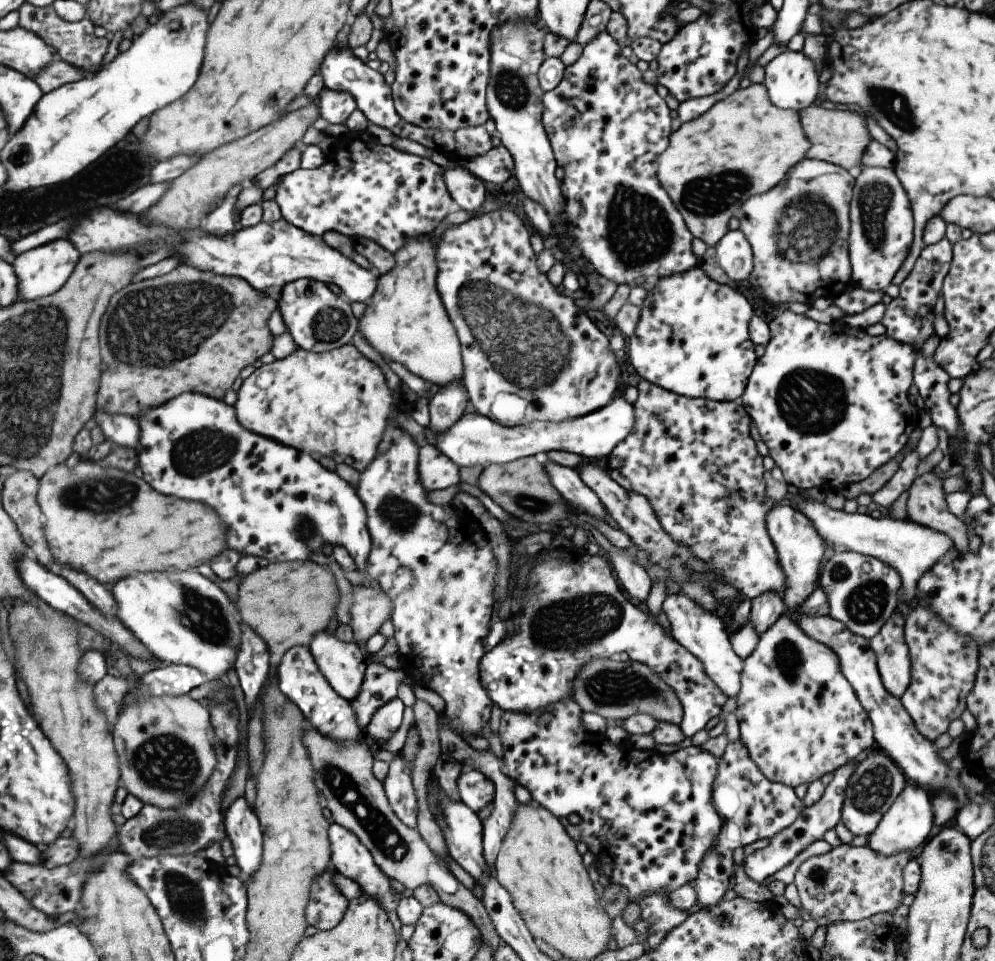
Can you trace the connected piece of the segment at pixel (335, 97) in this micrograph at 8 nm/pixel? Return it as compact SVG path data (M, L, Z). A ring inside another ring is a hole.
M324 87L320 92L319 113L330 124L345 124L348 116L357 108L350 92L333 91Z

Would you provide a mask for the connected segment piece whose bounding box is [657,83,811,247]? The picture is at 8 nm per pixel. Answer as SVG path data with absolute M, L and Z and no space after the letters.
M752 83L713 104L708 112L685 122L673 132L668 148L657 157L657 177L683 215L690 232L708 247L715 247L729 231L730 218L739 214L745 200L767 193L779 185L795 164L807 158L810 147L799 113L774 106L768 96L767 86L764 83Z

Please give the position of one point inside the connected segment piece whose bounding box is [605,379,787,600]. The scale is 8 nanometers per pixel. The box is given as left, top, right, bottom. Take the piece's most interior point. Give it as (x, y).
(694, 459)

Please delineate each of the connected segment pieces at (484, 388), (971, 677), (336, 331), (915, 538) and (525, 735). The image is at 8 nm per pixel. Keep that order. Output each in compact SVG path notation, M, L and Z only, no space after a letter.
M498 209L457 225L449 225L437 242L437 289L440 293L446 312L454 325L463 358L463 386L467 392L468 402L475 408L474 412L491 418L494 422L505 427L529 425L534 421L552 421L559 423L570 419L580 418L595 410L600 410L620 395L618 382L620 380L620 364L614 351L610 348L609 338L606 337L596 324L588 317L585 309L574 303L572 297L558 292L557 286L550 282L547 273L543 273L537 265L537 252L530 245L530 236L526 224L514 211Z
M922 600L905 620L905 639L911 658L911 681L899 699L916 730L934 743L947 732L950 722L967 709L967 696L974 686L979 665L978 642L948 626Z
M309 278L296 279L283 286L277 308L298 348L323 353L352 343L359 326L353 313L355 305L342 295L336 295L325 282Z
M800 493L793 496L793 500L797 504L797 508L809 521L813 522L815 529L819 530L821 537L828 544L838 544L843 546L846 551L854 551L886 563L898 572L903 586L904 600L911 600L916 596L917 582L921 580L928 572L932 571L932 566L937 563L945 554L946 551L953 546L953 540L939 529L933 529L929 526L912 521L910 518L892 519L891 517L873 518L868 514L845 513L843 510L834 510L824 503L805 499Z
M574 699L552 703L543 711L532 711L531 713L504 711L498 732L504 750L501 759L501 771L516 783L520 783L524 788L527 788L534 803L543 806L556 818L559 818L560 824L575 843L586 842L593 854L591 862L594 862L594 868L601 879L606 883L618 884L620 888L626 890L630 903L638 903L648 895L668 895L672 891L690 884L697 877L700 861L703 861L703 858L715 845L716 837L719 836L720 829L723 828L723 820L716 812L712 802L712 789L718 774L718 758L700 747L694 746L679 748L667 755L658 753L656 749L633 751L630 750L628 744L615 745L607 738L588 732L582 725L582 713Z

